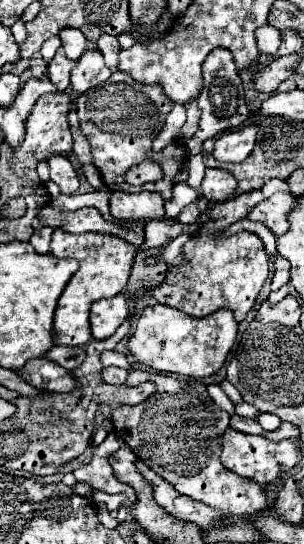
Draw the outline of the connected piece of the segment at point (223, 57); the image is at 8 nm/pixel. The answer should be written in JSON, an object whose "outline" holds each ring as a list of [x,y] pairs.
{"outline":[[[212,49],[208,53],[206,61],[202,63],[202,77],[204,77],[204,85],[202,85],[202,93],[198,97],[202,119],[200,119],[198,131],[186,141],[186,147],[188,147],[190,155],[202,153],[202,143],[206,139],[212,139],[212,137],[216,137],[216,135],[220,135],[228,129],[236,129],[238,125],[244,125],[244,121],[250,115],[250,111],[246,107],[246,101],[244,101],[242,79],[238,77],[232,53],[228,49]]]}

